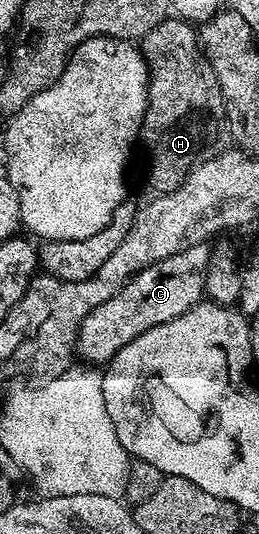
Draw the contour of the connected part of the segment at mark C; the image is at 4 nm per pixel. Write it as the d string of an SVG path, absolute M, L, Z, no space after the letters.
M206 243L195 244L181 254L173 254L143 268L121 290L117 290L109 302L101 302L97 310L85 314L85 322L81 322L79 331L78 355L83 355L88 365L106 365L122 348L129 346L133 338L145 334L145 330L173 322L173 318L200 303L205 295L203 278L209 259L207 247Z

